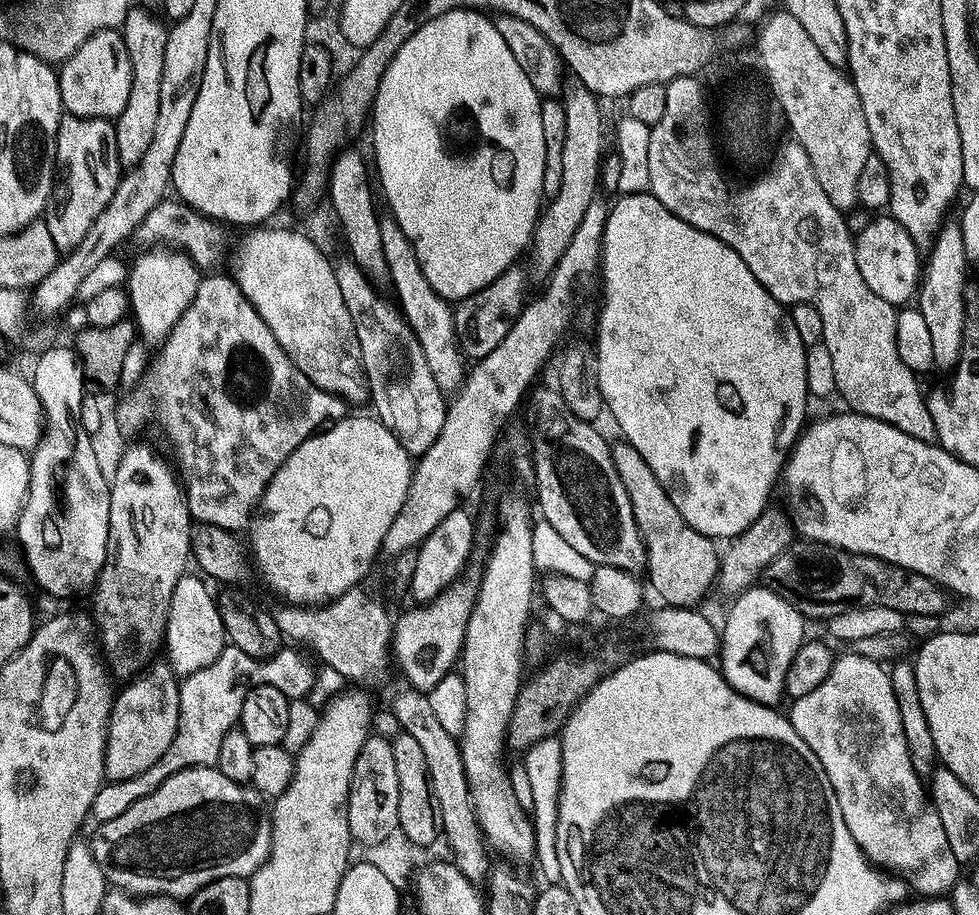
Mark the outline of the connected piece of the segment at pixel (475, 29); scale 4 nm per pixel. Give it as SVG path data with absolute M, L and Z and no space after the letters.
M455 8L453 12L447 12L426 22L426 26L419 28L394 54L386 74L380 78L376 98L372 101L370 109L372 152L376 155L374 172L375 175L376 172L380 175L380 188L388 199L387 211L398 222L398 226L402 226L402 234L410 238L414 254L422 266L422 274L426 274L426 282L430 282L437 294L449 302L465 300L470 294L482 290L482 286L494 282L498 274L502 274L519 261L516 259L519 258L520 251L523 253L529 247L537 217L542 211L544 196L542 174L546 166L546 138L542 138L542 97L534 90L530 78L526 78L522 66L518 66L514 54L510 54L510 46L506 46L502 34L498 34L495 23L484 16L487 15L480 10Z

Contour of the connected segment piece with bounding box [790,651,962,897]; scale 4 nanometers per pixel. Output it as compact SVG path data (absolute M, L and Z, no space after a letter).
M851 651L845 656L843 654L837 655L834 666L830 670L829 676L826 677L826 682L822 682L822 686L817 686L814 690L810 690L810 694L802 694L802 698L791 701L790 719L794 730L798 730L802 742L806 742L806 746L810 746L810 750L814 750L814 754L818 754L818 762L822 762L822 770L826 770L826 778L830 778L830 786L834 786L838 806L842 806L842 818L846 818L846 830L850 830L854 842L858 842L858 846L864 851L864 855L868 857L869 861L873 865L903 878L910 885L911 891L921 897L943 897L945 894L951 893L961 879L962 864L961 861L954 858L954 850L950 850L950 842L946 842L946 830L942 830L942 821L938 819L936 809L932 807L925 781L918 774L914 774L914 766L910 766L910 750L906 750L906 734L902 734L902 718L898 714L898 698L894 698L894 686L890 686L888 673L889 669L881 661L862 658Z

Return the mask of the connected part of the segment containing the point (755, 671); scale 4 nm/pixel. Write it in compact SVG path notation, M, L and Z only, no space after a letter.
M753 586L748 588L746 591L741 592L740 595L733 599L732 608L728 612L728 616L726 618L726 622L722 624L722 633L721 633L721 647L720 647L720 657L719 657L719 665L721 672L724 675L725 680L736 692L742 693L744 697L750 698L752 701L756 701L759 704L764 704L768 707L775 707L778 704L778 700L783 699L784 686L785 686L785 676L786 671L789 670L790 662L794 660L794 656L797 654L801 645L804 643L806 639L806 633L804 633L804 623L806 623L805 617L803 613L800 613L795 608L795 605L789 603L787 599L785 599L779 592L775 589L772 589L768 586L763 586L764 588L760 588L761 586Z

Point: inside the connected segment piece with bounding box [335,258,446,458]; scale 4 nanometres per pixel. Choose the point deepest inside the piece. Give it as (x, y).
(408, 401)

